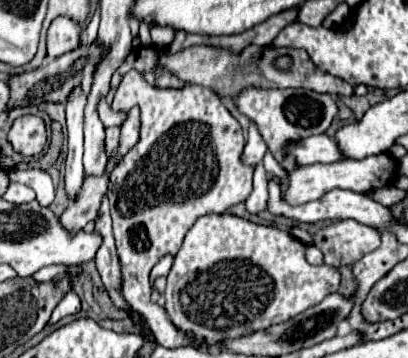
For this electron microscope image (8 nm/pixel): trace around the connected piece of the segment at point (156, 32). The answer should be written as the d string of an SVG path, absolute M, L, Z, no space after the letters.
M150 26L152 42L156 48L166 48L174 40L174 30L172 28L160 28L160 26Z

